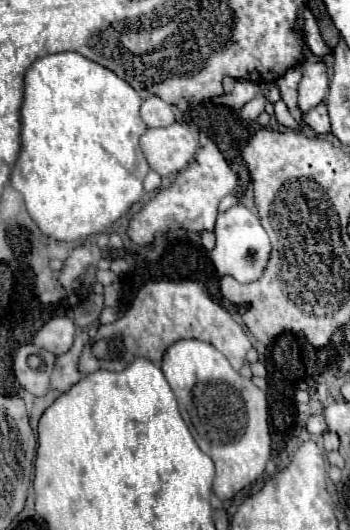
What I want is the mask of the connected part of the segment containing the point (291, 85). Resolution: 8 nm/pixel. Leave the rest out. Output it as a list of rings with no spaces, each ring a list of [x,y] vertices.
[[[301,65],[299,67],[291,67],[291,71],[287,71],[287,75],[283,75],[283,79],[277,79],[279,91],[281,91],[281,99],[287,103],[287,107],[297,107],[297,85],[301,81]]]

